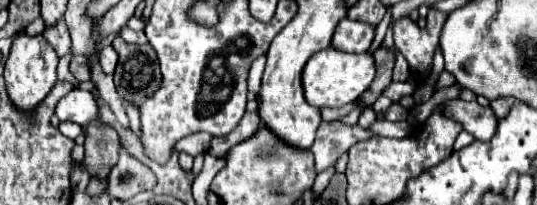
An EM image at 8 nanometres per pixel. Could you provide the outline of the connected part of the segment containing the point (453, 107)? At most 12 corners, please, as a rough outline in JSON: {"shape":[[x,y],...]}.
{"shape":[[456,98],[446,104],[476,140],[496,134],[498,118],[492,108]]}

